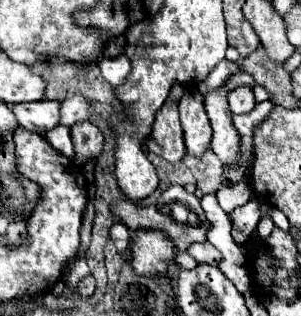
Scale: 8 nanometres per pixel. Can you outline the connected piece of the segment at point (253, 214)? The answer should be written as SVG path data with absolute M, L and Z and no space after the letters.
M252 193L250 201L246 205L236 207L232 211L232 237L240 247L244 247L248 243L248 237L256 229L260 217L262 217L262 213L260 213L260 203L258 203L256 193Z

